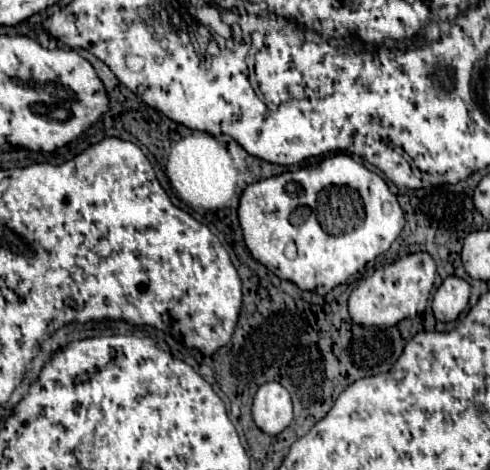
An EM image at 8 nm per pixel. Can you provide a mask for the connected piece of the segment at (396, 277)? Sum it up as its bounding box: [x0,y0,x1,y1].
[349,252,437,326]

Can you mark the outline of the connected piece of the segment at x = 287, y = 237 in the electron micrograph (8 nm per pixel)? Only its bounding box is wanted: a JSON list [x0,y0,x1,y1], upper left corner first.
[237,154,403,296]

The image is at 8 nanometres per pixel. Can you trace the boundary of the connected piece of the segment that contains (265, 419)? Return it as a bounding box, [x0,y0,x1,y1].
[253,382,293,436]

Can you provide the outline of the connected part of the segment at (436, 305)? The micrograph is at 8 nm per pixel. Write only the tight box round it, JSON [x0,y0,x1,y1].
[433,276,471,322]

